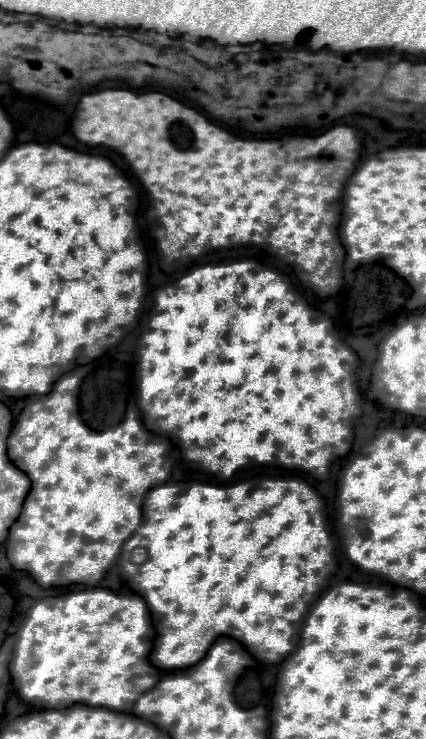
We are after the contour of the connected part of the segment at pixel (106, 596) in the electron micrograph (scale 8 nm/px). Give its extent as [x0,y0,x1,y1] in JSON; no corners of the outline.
[10,586,160,712]

